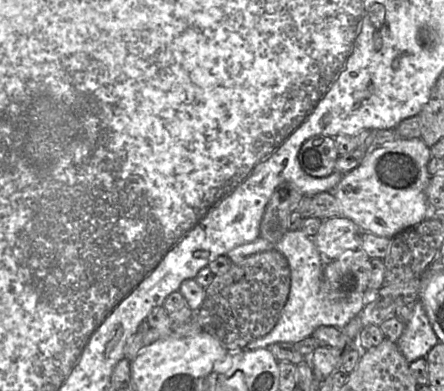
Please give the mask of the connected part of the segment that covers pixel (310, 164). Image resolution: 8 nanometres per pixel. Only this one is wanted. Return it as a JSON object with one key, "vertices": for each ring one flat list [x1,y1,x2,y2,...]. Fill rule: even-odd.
{"vertices":[[316,135,300,146,300,167,313,177,327,177,333,171,338,159,333,137]]}

